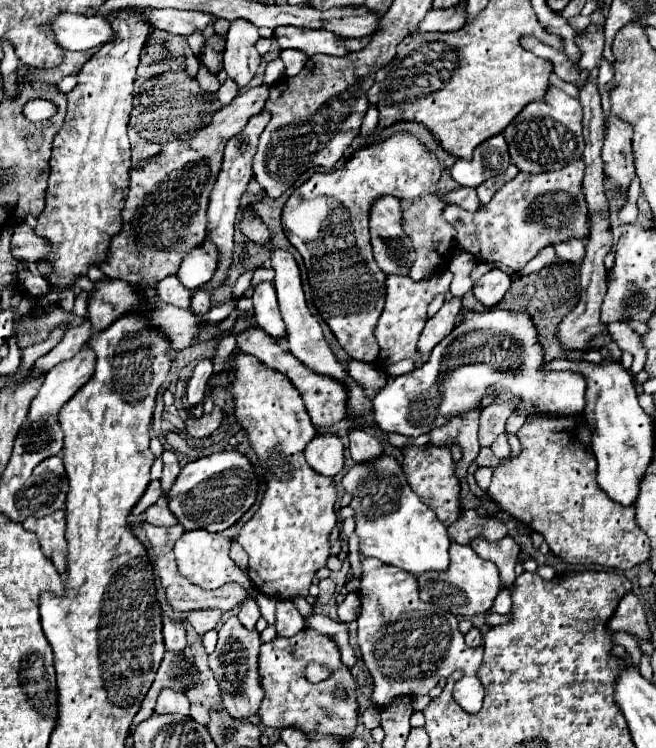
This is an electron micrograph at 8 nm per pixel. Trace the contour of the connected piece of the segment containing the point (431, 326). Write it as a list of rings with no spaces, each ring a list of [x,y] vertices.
[[[452,297],[450,301],[446,301],[442,305],[442,309],[432,319],[428,319],[428,323],[420,335],[420,341],[418,341],[418,351],[424,359],[430,355],[430,351],[434,349],[436,343],[440,343],[448,333],[452,333],[454,319],[460,313],[460,309],[462,309],[462,299]]]

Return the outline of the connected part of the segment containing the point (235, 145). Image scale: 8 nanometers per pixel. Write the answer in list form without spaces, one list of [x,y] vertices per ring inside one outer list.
[[[260,111],[258,115],[252,115],[248,125],[234,135],[224,151],[224,161],[222,161],[222,169],[218,173],[218,181],[212,189],[212,197],[210,197],[210,205],[208,205],[208,239],[216,243],[218,251],[220,251],[220,261],[218,261],[218,269],[212,277],[210,283],[206,283],[204,287],[194,291],[192,303],[190,303],[190,311],[198,317],[206,317],[208,309],[210,309],[210,295],[216,291],[216,287],[224,281],[226,273],[230,271],[230,257],[232,257],[232,237],[234,237],[234,221],[236,221],[236,213],[240,207],[240,197],[244,195],[250,179],[252,179],[252,157],[256,153],[258,147],[258,137],[260,133],[266,129],[270,121],[270,113],[268,111]]]

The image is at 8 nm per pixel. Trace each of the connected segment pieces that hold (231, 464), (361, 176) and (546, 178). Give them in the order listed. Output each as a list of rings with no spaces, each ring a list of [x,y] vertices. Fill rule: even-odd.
[[[236,449],[212,453],[182,467],[168,493],[168,507],[186,531],[208,529],[210,533],[220,533],[232,527],[256,501],[258,485],[246,485],[246,477],[256,477],[246,455]]]
[[[410,133],[374,143],[358,151],[338,171],[316,173],[298,187],[284,205],[282,227],[288,241],[304,259],[314,305],[328,323],[342,349],[352,357],[374,363],[380,347],[374,337],[386,295],[386,275],[372,257],[368,209],[380,195],[414,201],[422,197],[442,175],[434,153],[426,151]]]
[[[574,161],[560,171],[546,171],[538,175],[518,173],[496,191],[486,207],[470,213],[448,203],[442,215],[450,225],[454,225],[458,233],[458,247],[470,253],[476,261],[504,263],[512,271],[520,271],[546,245],[554,245],[568,237],[588,237],[588,209],[582,193],[582,179],[582,161]]]

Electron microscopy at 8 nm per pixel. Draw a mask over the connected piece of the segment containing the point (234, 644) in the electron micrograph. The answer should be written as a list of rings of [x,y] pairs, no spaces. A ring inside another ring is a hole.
[[[230,617],[220,633],[218,633],[218,645],[216,651],[210,655],[210,669],[214,671],[222,701],[226,711],[236,717],[236,719],[246,719],[258,713],[258,707],[264,699],[264,689],[260,685],[260,675],[258,675],[258,655],[260,655],[260,633],[258,631],[248,631],[242,627],[242,623],[236,617]]]

